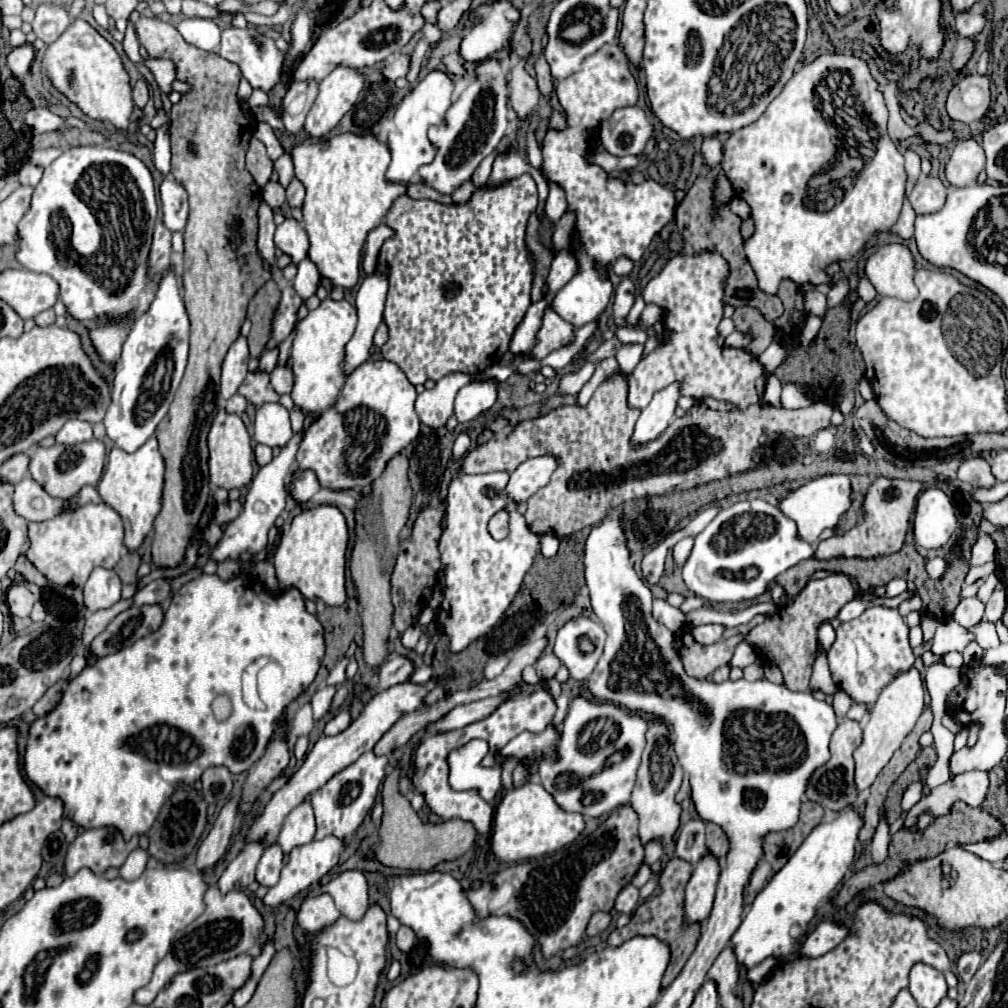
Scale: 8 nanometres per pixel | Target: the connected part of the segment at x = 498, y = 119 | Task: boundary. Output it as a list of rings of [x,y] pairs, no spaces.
[[[492,57],[476,67],[476,83],[472,83],[458,101],[448,109],[444,123],[434,125],[428,133],[436,147],[436,157],[430,165],[422,165],[418,175],[422,183],[430,185],[442,195],[452,195],[462,183],[470,181],[480,161],[494,153],[508,127],[508,87],[500,63]]]

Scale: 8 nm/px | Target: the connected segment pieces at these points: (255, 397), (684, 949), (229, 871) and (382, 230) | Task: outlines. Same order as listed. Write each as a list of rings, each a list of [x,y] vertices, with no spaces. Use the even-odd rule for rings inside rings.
[[[244,381],[238,389],[242,397],[246,397],[248,403],[252,405],[262,405],[264,401],[278,401],[278,395],[270,383],[262,381]]]
[[[674,857],[668,861],[668,865],[662,869],[660,873],[660,893],[656,897],[650,897],[646,899],[638,909],[636,913],[632,915],[630,923],[624,925],[622,929],[614,929],[608,937],[608,945],[622,945],[622,941],[628,941],[630,937],[634,935],[656,935],[658,939],[666,941],[672,949],[672,961],[666,969],[666,975],[664,975],[664,987],[670,985],[670,981],[674,981],[674,977],[682,971],[684,963],[688,961],[690,953],[694,951],[696,947],[696,941],[700,937],[700,923],[688,923],[686,921],[686,915],[684,915],[684,887],[686,887],[686,867],[688,863]]]
[[[250,843],[250,845],[246,845],[246,849],[242,849],[238,853],[238,857],[226,867],[226,871],[222,873],[222,877],[216,883],[216,887],[220,889],[222,895],[236,889],[236,885],[240,891],[244,891],[254,881],[256,865],[258,865],[262,851],[264,851],[262,843]]]
[[[381,224],[376,227],[376,229],[370,231],[365,243],[364,261],[362,261],[362,269],[364,269],[364,273],[372,273],[372,271],[374,271],[378,251],[380,251],[380,247],[382,247],[384,241],[390,239],[392,235],[394,235],[394,231],[385,224]]]

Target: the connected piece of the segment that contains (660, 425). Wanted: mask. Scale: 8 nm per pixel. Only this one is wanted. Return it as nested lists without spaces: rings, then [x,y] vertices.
[[[670,383],[662,391],[658,391],[650,405],[642,411],[640,419],[636,421],[636,429],[632,435],[632,443],[648,443],[654,441],[674,419],[674,411],[678,407],[678,399],[682,397],[680,393],[680,383]]]

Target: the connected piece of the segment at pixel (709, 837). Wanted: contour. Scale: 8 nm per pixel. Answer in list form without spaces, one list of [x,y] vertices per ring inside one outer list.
[[[706,823],[706,845],[708,845],[710,853],[714,853],[718,859],[726,855],[728,841],[726,841],[726,835],[722,833],[722,829],[718,829],[718,825]]]

